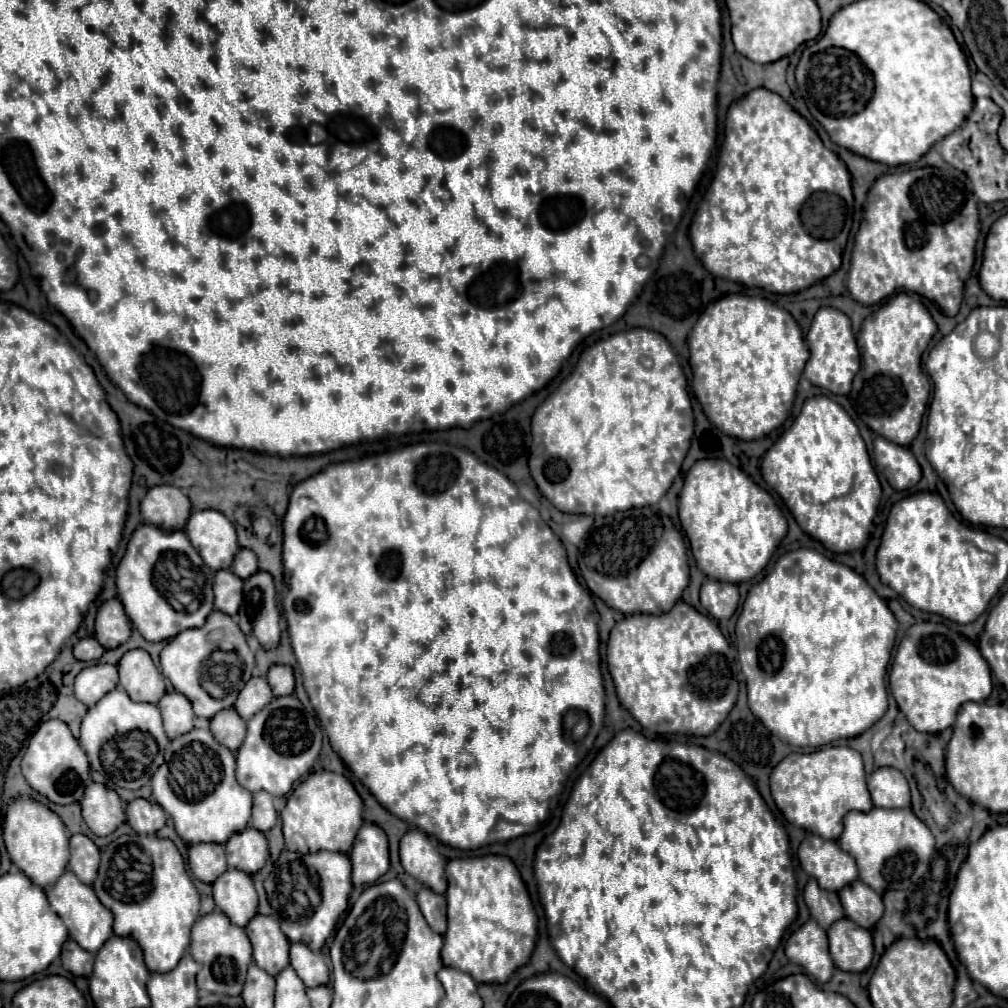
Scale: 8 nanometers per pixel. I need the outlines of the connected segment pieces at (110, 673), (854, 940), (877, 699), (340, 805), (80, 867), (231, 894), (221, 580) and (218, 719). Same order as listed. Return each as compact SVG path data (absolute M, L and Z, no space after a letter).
M111 663L85 667L75 677L75 697L85 705L95 705L105 693L117 687L117 681L117 667Z
M843 917L827 929L827 937L829 937L829 951L837 969L861 973L871 965L873 959L871 931Z
M801 547L781 555L773 571L749 589L735 625L751 713L789 745L819 747L835 739L861 735L887 711L885 673L895 633L897 621L887 601L857 571L815 549Z
M319 771L311 773L289 795L285 809L281 811L285 845L289 851L315 853L315 851L339 851L349 853L363 813L363 801L355 787L339 773Z
M73 835L69 841L71 847L71 859L69 869L87 885L93 883L99 867L99 849L87 835Z
M227 869L213 883L215 905L231 917L233 925L245 927L247 921L257 913L257 891L253 881L241 869Z
M221 569L215 573L213 593L215 609L227 615L235 615L243 599L243 579L239 579L231 569Z
M223 709L219 711L209 725L213 737L225 745L227 749L231 749L233 753L239 749L239 745L243 743L245 737L245 721L239 717L239 713L235 713L235 709Z

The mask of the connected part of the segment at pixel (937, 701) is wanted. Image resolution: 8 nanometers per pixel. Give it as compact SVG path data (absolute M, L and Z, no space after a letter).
M917 623L899 643L889 673L891 693L907 721L923 733L939 733L953 725L965 701L985 701L991 693L991 671L979 649L941 623Z

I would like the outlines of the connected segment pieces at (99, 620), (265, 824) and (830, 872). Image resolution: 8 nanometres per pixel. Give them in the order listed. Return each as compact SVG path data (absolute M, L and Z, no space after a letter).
M109 599L101 603L95 617L95 637L105 649L119 647L131 635L131 623L123 611L119 599Z
M259 791L253 795L253 815L249 821L249 827L255 827L259 831L269 831L277 821L277 811L273 807L273 795L267 791Z
M809 833L801 841L797 855L803 871L815 877L819 885L823 885L823 889L839 891L843 889L843 885L849 885L857 879L855 859L839 849L837 841Z

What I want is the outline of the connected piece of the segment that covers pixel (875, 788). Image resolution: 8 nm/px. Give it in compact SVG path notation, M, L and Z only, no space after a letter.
M895 767L875 769L867 779L867 787L873 805L883 805L885 809L901 809L911 805L907 779Z

